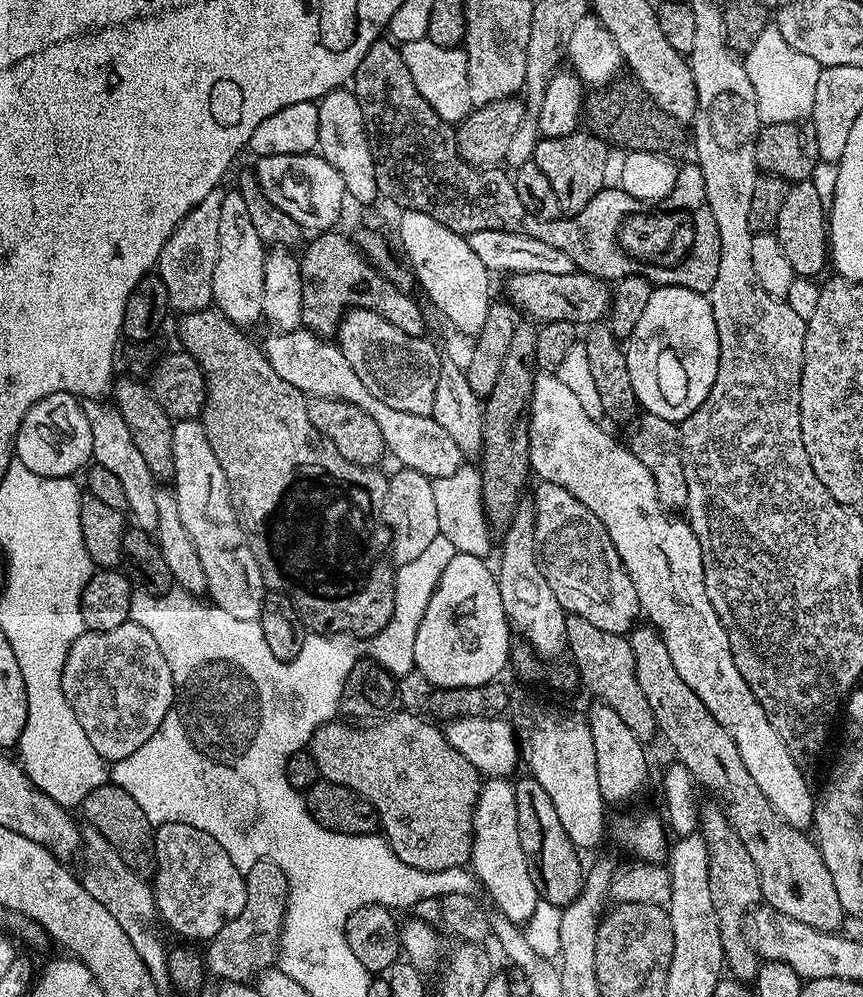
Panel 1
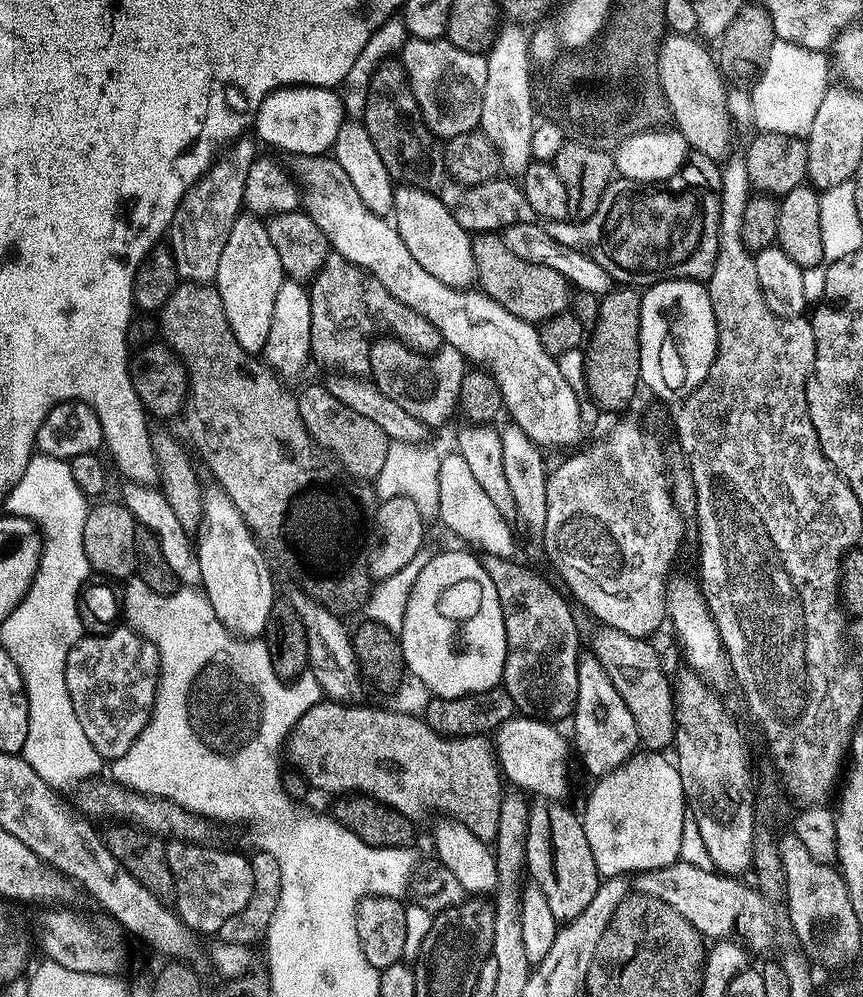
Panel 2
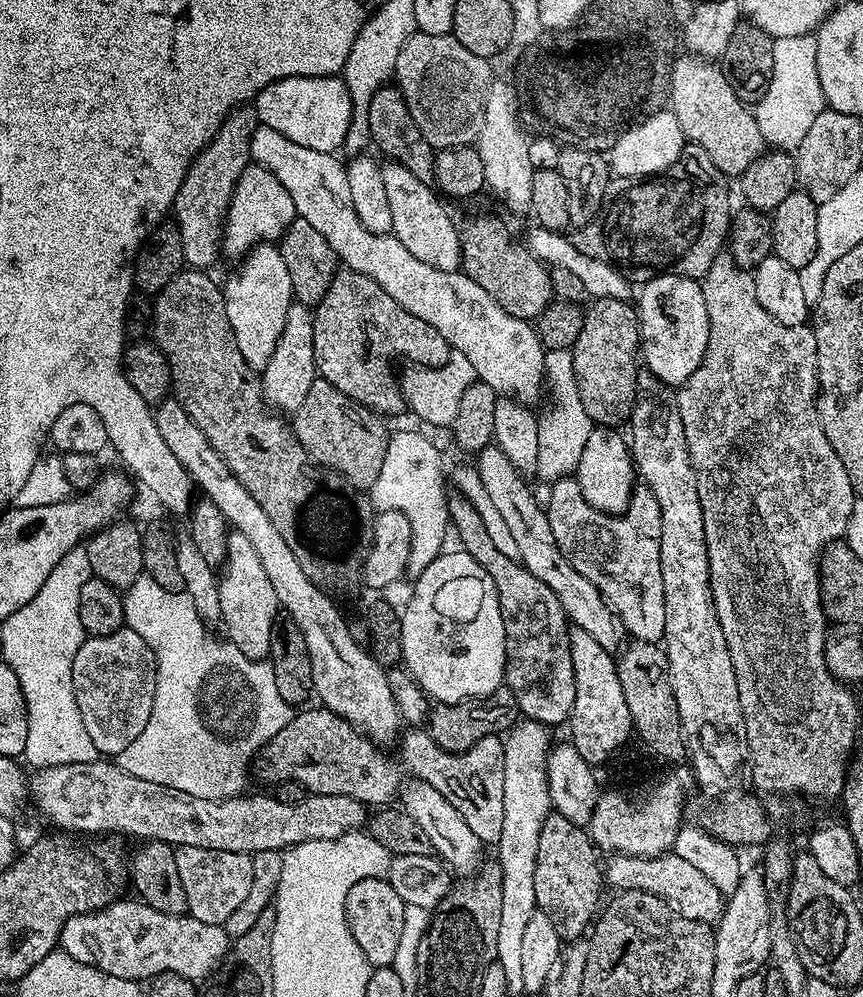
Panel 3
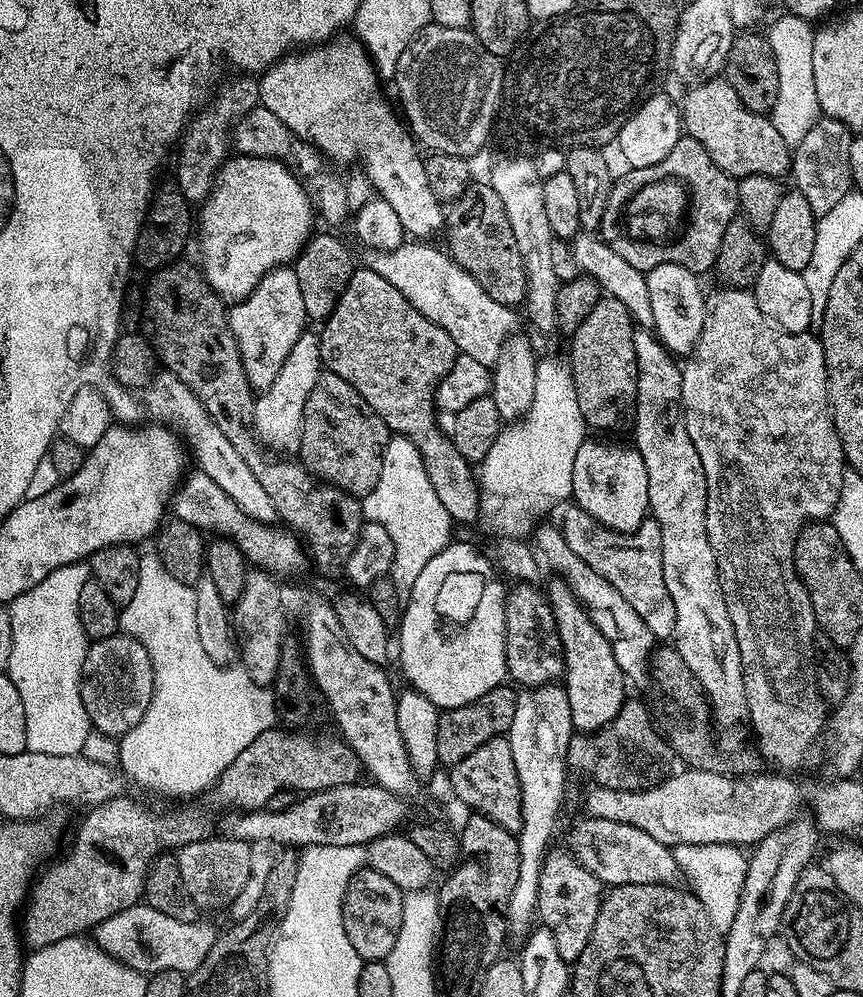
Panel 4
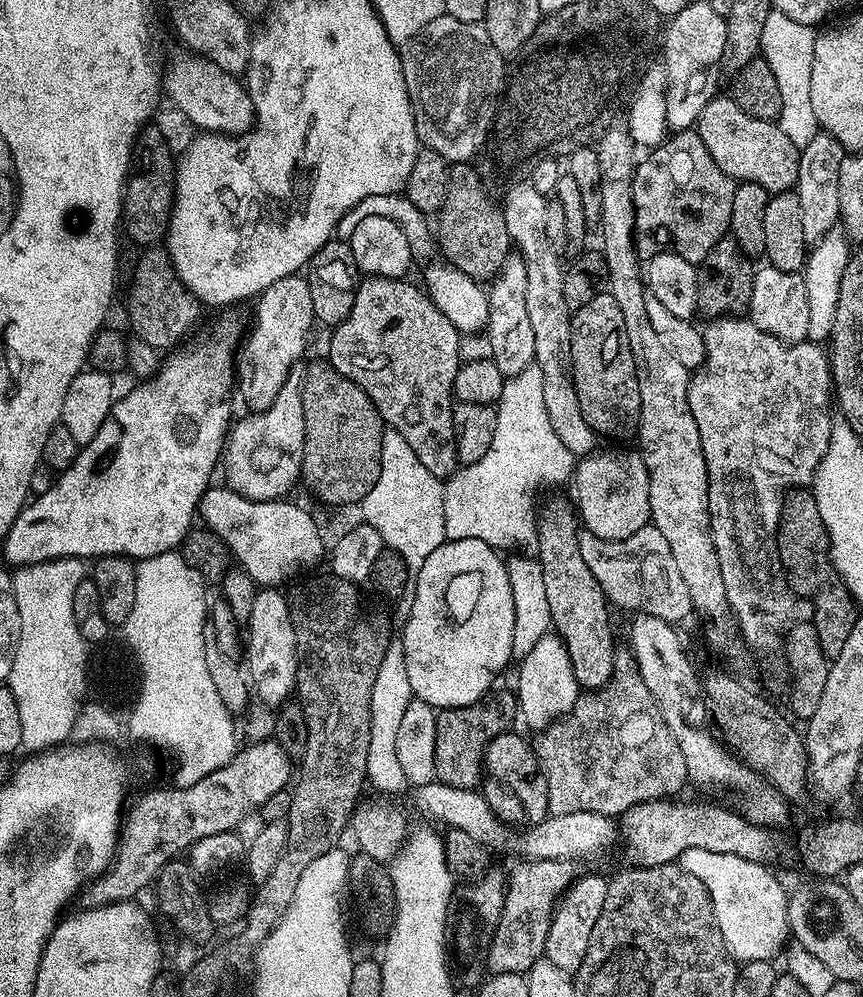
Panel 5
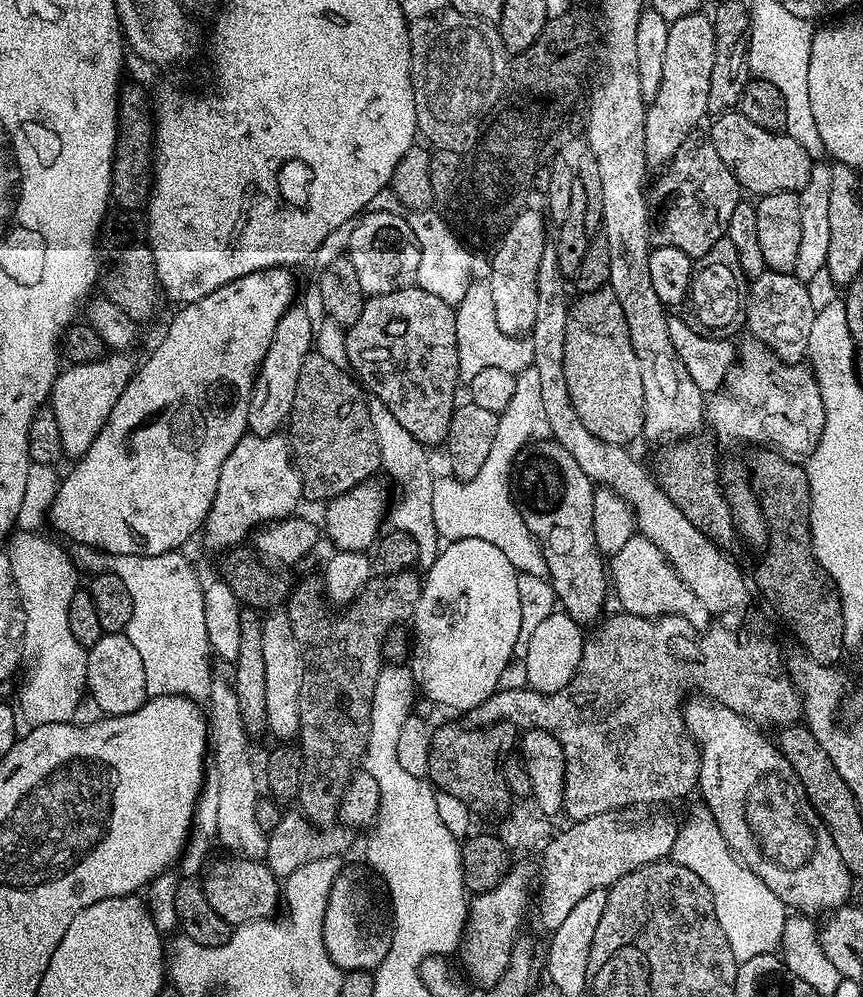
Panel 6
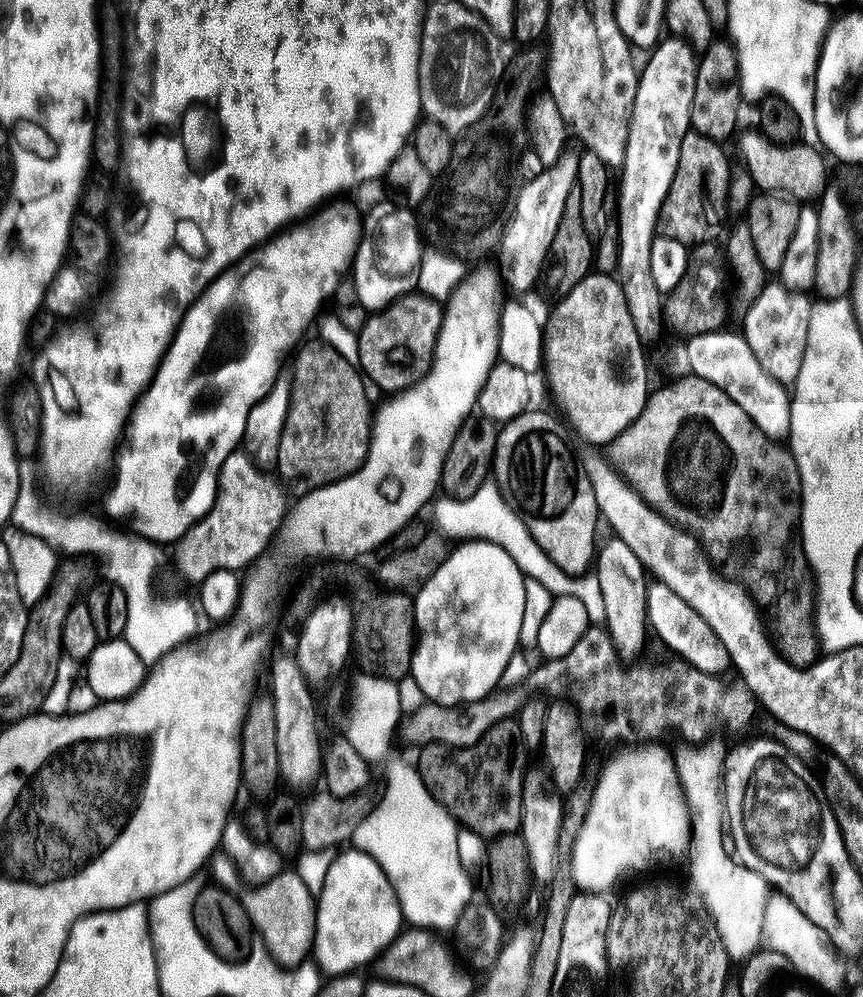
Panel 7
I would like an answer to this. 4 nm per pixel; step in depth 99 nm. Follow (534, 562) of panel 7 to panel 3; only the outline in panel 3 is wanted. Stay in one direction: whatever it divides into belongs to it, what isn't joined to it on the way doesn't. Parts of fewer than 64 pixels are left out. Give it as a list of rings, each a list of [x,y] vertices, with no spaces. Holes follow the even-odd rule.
[[[550,349],[544,354],[544,374],[547,387],[552,387],[552,412],[539,417],[538,456],[535,475],[547,482],[555,482],[573,475],[578,466],[586,440],[594,425],[584,413],[582,398],[578,398],[578,382],[574,378],[574,358],[572,349]]]

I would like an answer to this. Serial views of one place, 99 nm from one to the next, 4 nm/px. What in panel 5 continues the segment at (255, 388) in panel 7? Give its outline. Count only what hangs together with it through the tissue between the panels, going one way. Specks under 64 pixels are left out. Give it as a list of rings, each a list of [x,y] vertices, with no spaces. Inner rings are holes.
[[[220,316],[212,324],[212,329],[205,336],[197,335],[189,339],[186,346],[177,347],[169,351],[163,357],[159,365],[159,371],[151,379],[145,379],[137,383],[137,388],[132,388],[124,397],[117,399],[112,405],[112,411],[98,426],[98,434],[90,438],[88,444],[81,447],[78,458],[65,472],[59,473],[55,477],[56,481],[41,494],[40,497],[29,499],[24,505],[24,509],[14,518],[6,538],[2,542],[4,556],[9,565],[23,566],[26,564],[45,564],[48,560],[63,560],[65,558],[99,558],[101,556],[127,556],[133,561],[139,562],[157,556],[163,552],[171,552],[179,549],[183,545],[185,536],[193,531],[195,521],[198,516],[200,499],[204,497],[204,492],[213,483],[212,471],[217,471],[218,465],[222,460],[222,453],[226,447],[230,425],[233,423],[232,416],[232,396],[234,400],[234,365],[236,353],[242,343],[242,328],[240,332],[240,320],[236,316]]]

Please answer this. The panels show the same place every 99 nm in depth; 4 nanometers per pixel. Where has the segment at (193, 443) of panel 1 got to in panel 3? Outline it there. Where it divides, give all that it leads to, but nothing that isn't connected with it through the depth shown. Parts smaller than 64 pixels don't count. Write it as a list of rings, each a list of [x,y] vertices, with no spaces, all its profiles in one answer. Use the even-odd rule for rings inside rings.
[[[235,530],[229,531],[227,537],[228,555],[222,565],[224,573],[220,572],[218,576],[222,628],[228,631],[227,643],[238,646],[238,650],[252,660],[264,660],[270,650],[270,630],[282,607],[249,539]]]

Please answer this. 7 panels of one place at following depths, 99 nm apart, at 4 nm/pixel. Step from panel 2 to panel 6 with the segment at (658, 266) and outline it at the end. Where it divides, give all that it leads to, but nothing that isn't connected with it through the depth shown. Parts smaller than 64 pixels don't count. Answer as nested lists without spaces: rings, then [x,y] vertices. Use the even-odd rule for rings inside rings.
[[[693,134],[678,146],[678,150],[668,161],[664,172],[656,180],[656,185],[651,185],[650,200],[654,205],[654,215],[650,220],[650,240],[655,247],[665,248],[674,246],[674,250],[682,250],[682,254],[699,258],[714,246],[714,242],[725,239],[730,226],[730,214],[734,214],[734,206],[742,203],[742,189],[734,178],[730,166],[718,158],[718,150],[714,150],[714,142],[707,136]]]

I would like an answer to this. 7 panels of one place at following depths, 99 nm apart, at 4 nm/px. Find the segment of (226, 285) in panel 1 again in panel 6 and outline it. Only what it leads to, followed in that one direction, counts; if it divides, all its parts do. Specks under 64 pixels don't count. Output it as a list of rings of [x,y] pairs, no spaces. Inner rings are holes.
[[[293,306],[282,314],[278,326],[274,330],[274,338],[266,350],[266,358],[262,358],[260,368],[256,372],[256,381],[250,394],[250,406],[248,407],[248,432],[254,436],[275,436],[285,427],[286,421],[292,415],[294,406],[294,390],[298,390],[298,374],[302,374],[302,362],[314,348],[314,321],[312,316],[304,308]]]

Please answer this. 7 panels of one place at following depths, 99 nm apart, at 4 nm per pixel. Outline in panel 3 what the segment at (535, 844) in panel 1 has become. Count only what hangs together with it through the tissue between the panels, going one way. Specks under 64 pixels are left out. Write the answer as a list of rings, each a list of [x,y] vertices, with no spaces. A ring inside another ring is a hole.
[[[558,814],[549,815],[540,833],[538,858],[534,866],[534,898],[537,909],[544,912],[550,922],[554,922],[554,930],[558,930],[560,936],[568,932],[573,938],[579,937],[581,932],[576,924],[587,929],[598,915],[602,904],[602,864],[596,861],[596,856],[598,849],[581,825]]]

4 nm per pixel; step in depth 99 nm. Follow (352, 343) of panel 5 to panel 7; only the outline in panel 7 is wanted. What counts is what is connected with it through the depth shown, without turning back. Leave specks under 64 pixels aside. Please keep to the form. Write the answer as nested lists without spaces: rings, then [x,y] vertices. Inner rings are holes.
[[[421,294],[399,296],[393,304],[371,313],[358,333],[359,367],[363,375],[388,394],[395,394],[421,380],[432,364],[443,318],[441,305]]]

